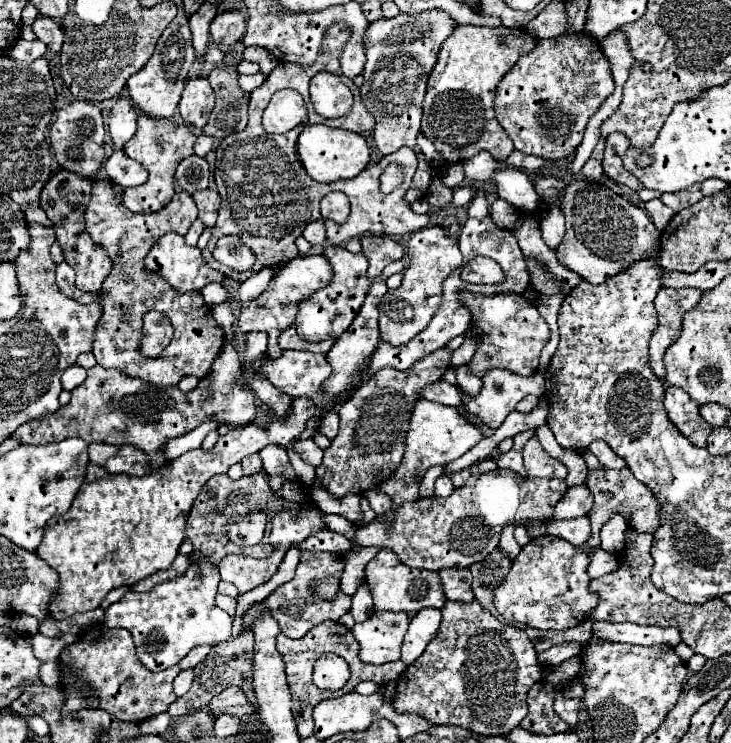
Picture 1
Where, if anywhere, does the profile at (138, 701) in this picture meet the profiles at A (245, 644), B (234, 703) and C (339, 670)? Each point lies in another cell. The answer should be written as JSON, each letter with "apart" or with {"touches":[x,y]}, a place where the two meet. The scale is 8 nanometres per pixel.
{"A":{"touches":[171,704]},"B":"apart","C":"apart"}

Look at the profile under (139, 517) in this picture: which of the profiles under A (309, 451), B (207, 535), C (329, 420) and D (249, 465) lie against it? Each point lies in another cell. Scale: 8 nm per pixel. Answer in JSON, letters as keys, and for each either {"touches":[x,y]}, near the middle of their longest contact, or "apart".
{"A":{"touches":[299,454]},"B":{"touches":[196,497]},"C":{"touches":[321,420]},"D":{"touches":[248,455]}}

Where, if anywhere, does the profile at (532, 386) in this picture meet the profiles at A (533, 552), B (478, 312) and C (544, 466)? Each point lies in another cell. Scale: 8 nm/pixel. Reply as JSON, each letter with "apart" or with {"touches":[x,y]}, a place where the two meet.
{"A":"apart","B":{"touches":[509,371]},"C":"apart"}

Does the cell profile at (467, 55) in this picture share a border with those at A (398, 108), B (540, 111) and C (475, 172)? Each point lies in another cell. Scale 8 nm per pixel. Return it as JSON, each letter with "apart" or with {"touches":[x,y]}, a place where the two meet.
{"A":{"touches":[429,76]},"B":{"touches":[495,92]},"C":{"touches":[482,151]}}

